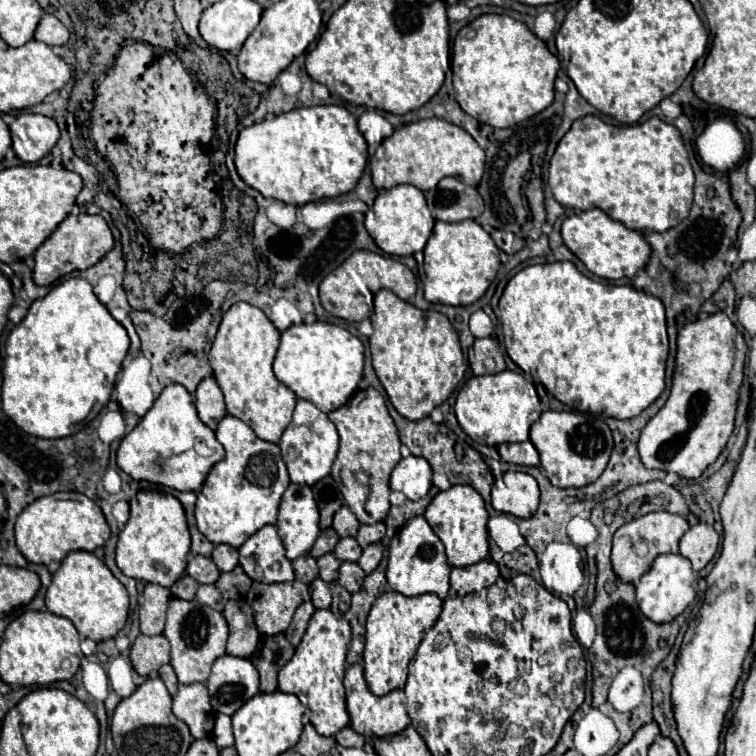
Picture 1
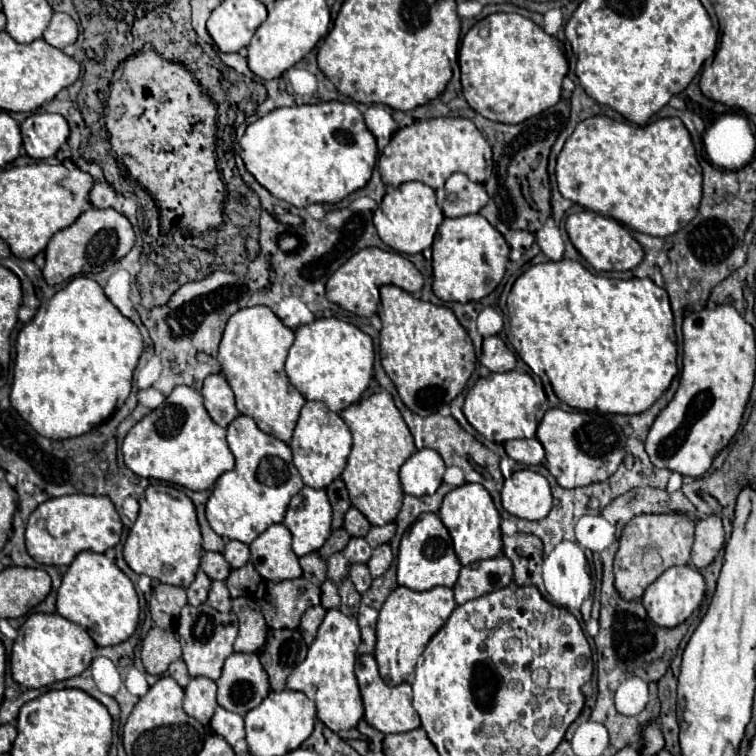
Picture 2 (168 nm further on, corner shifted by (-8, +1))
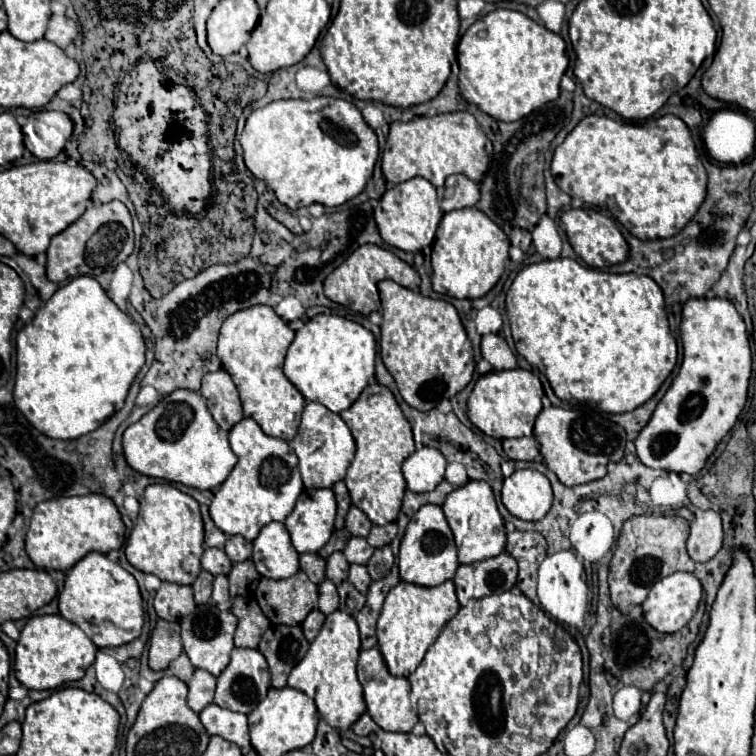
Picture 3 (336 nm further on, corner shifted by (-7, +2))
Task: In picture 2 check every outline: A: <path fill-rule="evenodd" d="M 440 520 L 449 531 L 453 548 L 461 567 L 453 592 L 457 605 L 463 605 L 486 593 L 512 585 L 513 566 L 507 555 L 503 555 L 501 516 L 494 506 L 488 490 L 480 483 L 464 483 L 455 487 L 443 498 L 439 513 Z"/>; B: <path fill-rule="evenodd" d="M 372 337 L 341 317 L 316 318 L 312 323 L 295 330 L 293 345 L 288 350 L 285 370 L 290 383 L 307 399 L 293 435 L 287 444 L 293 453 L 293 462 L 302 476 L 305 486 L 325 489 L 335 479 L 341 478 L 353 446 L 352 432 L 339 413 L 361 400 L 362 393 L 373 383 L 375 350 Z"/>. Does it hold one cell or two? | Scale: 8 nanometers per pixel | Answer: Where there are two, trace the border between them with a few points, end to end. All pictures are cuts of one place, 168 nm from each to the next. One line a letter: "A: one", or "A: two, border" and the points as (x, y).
A: two, border (501, 553), (482, 559), (463, 566)
B: two, border (307, 400), (319, 400), (330, 410), (338, 414)

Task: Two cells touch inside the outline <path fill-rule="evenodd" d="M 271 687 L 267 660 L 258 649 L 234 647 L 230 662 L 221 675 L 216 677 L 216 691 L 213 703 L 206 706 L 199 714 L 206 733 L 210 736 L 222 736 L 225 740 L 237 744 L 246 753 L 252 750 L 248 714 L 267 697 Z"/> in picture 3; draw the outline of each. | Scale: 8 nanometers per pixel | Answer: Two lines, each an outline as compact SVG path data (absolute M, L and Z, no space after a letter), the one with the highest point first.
M234 647L230 662L221 675L216 677L213 703L226 710L248 715L267 697L271 687L267 660L258 649Z
M211 703L201 711L199 719L210 736L222 736L225 740L237 744L244 755L252 750L248 715Z

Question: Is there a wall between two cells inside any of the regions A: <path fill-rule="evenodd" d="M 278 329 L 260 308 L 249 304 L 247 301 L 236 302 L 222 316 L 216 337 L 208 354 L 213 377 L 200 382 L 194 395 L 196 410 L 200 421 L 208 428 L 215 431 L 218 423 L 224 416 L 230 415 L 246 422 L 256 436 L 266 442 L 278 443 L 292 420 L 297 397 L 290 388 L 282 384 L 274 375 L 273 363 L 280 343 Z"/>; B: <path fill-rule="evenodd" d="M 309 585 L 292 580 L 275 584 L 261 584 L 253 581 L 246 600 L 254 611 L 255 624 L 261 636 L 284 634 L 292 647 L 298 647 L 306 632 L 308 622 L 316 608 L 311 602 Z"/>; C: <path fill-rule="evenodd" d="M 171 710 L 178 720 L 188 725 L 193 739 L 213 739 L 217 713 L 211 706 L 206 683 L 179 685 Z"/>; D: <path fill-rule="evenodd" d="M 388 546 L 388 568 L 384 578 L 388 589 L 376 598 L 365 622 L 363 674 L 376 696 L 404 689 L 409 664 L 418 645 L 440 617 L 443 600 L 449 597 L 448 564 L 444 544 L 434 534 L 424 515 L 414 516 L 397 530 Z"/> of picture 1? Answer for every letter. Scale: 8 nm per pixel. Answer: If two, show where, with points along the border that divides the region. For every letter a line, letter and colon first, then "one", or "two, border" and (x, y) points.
A: two, border (213, 377), (223, 394), (227, 414)
B: two, border (309, 600), (305, 600), (293, 612), (287, 628), (282, 632)
C: one
D: two, border (388, 588), (408, 596), (430, 592), (434, 593), (442, 601)

